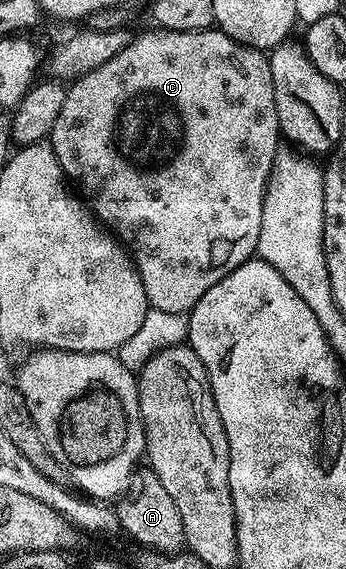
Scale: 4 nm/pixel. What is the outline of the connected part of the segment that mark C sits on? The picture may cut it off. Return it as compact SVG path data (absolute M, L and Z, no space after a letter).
M219 28L192 32L153 29L139 38L138 35L133 37L124 52L112 56L108 64L100 64L96 72L88 72L83 78L73 79L69 83L64 96L64 108L60 108L60 116L56 116L54 131L50 133L48 141L60 160L63 175L73 185L74 182L78 185L77 193L84 199L94 217L128 251L144 284L147 303L161 312L185 315L194 309L200 296L204 296L204 292L208 292L212 284L220 284L220 280L224 280L228 272L240 268L240 264L255 257L266 182L270 179L274 159L280 153L280 131L272 88L272 68L269 57L263 51L238 43Z

